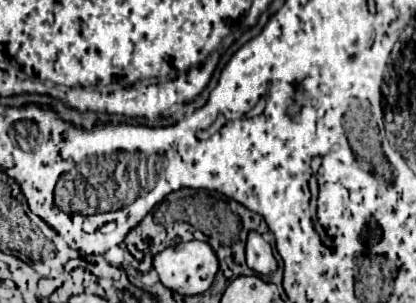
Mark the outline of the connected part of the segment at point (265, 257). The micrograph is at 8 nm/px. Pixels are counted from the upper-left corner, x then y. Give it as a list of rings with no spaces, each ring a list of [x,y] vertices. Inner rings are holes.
[[[258,233],[248,235],[246,261],[248,261],[248,267],[260,275],[270,275],[276,271],[276,259],[272,253],[272,247]]]

